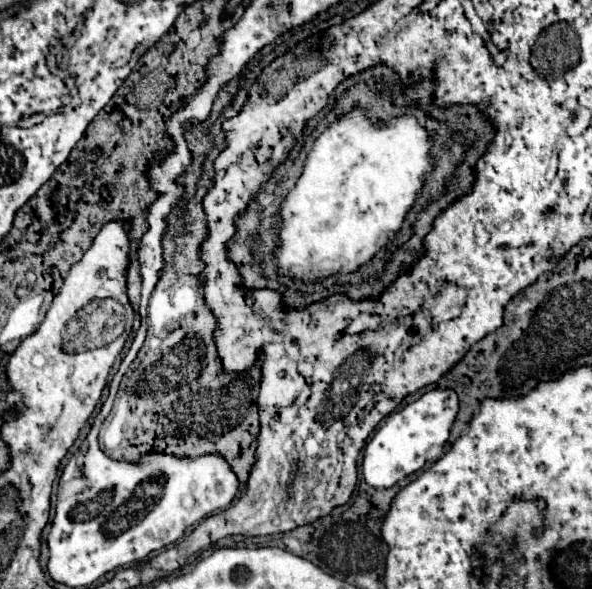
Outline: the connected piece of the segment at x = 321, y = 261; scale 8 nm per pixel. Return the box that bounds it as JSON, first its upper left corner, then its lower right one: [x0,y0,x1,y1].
[275,109,429,281]

